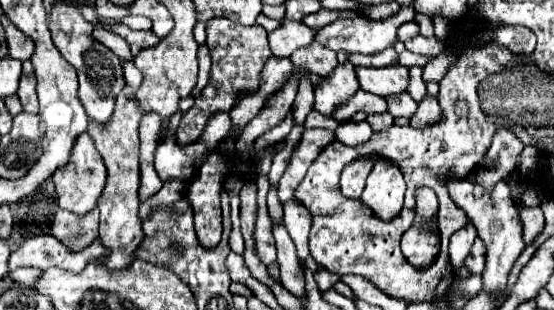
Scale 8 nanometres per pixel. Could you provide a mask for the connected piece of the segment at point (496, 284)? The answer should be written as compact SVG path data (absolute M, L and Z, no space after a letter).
M455 179L449 185L449 195L455 201L457 207L461 207L467 213L467 219L475 225L479 237L483 239L487 247L487 263L483 271L483 289L485 291L497 291L505 289L507 285L507 275L515 263L515 259L521 255L525 249L523 245L523 229L519 221L519 207L511 197L511 189L505 183L495 185L491 195L483 197L473 197L473 183L467 179Z

